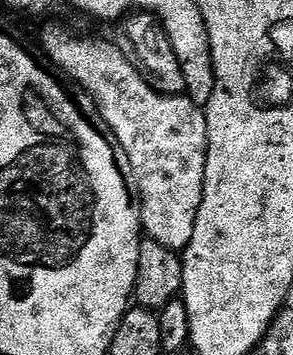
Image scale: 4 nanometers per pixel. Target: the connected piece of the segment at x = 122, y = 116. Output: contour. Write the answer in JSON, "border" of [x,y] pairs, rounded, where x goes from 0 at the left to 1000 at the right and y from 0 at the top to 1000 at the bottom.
{"border":[[[164,70],[140,99],[143,146],[235,228],[273,239],[321,279],[348,335],[389,369],[478,530],[478,628],[488,654],[567,699],[628,704],[662,665],[662,628],[676,617],[676,583],[689,583],[689,538],[703,504],[710,445],[710,361],[696,307],[662,293],[638,268],[570,273],[526,256],[485,225],[485,211],[416,155],[379,113],[324,115],[314,104],[270,104],[218,70]]]}

